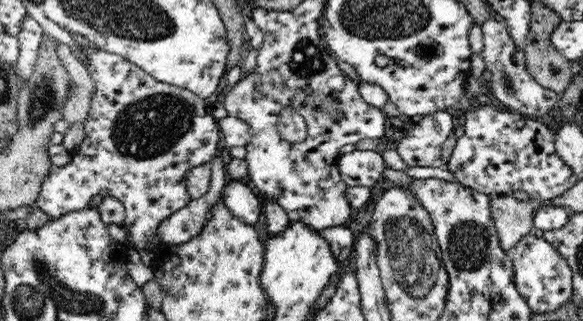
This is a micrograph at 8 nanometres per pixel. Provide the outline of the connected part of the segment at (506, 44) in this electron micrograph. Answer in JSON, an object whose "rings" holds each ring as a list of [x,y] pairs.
{"rings":[[[487,18],[483,25],[484,47],[481,53],[486,69],[491,71],[491,92],[499,99],[511,113],[530,116],[534,119],[551,111],[551,107],[560,101],[560,94],[552,89],[539,85],[530,76],[526,66],[526,57],[523,49],[517,49],[511,34],[509,34],[505,21],[496,21],[495,18]]]}

